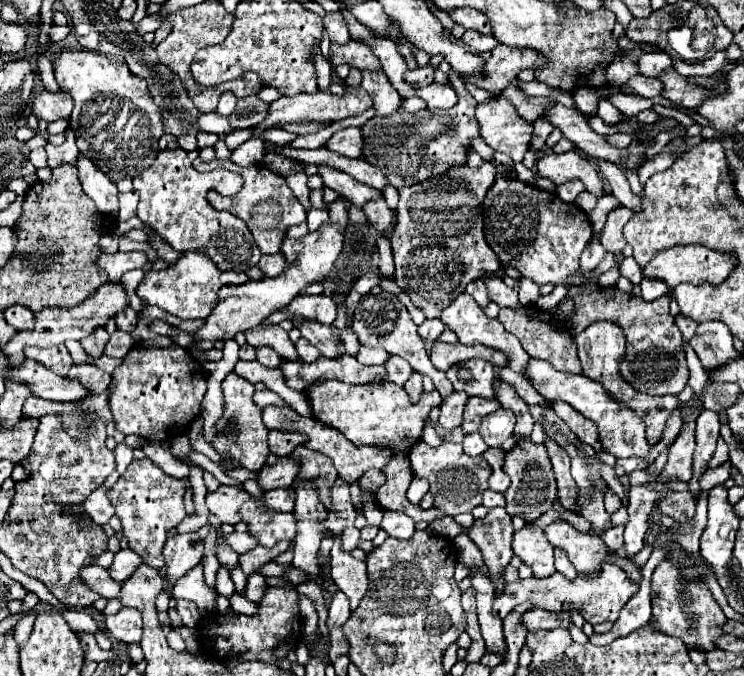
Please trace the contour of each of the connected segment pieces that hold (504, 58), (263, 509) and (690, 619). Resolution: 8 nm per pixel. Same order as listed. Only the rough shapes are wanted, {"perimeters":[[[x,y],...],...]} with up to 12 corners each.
{"perimeters":[[[498,44],[486,60],[490,82],[474,84],[498,96],[524,68],[546,66],[538,50]],[[248,500],[240,516],[258,546],[292,540],[296,518]],[[680,562],[652,574],[652,626],[702,654],[724,616],[704,578]]]}

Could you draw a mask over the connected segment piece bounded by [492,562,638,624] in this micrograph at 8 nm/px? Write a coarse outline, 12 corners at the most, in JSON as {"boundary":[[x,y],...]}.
{"boundary":[[616,564],[596,578],[554,574],[504,584],[492,614],[518,602],[578,610],[584,620],[616,622],[638,592]]}

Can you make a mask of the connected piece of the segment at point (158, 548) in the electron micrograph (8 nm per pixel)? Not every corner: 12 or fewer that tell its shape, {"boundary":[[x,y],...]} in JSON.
{"boundary":[[134,460],[108,492],[128,546],[156,570],[186,516],[184,480]]}

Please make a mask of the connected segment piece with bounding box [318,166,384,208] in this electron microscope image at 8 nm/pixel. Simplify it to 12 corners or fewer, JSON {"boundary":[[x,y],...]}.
{"boundary":[[330,166],[320,172],[324,186],[362,208],[384,198],[380,190]]}

